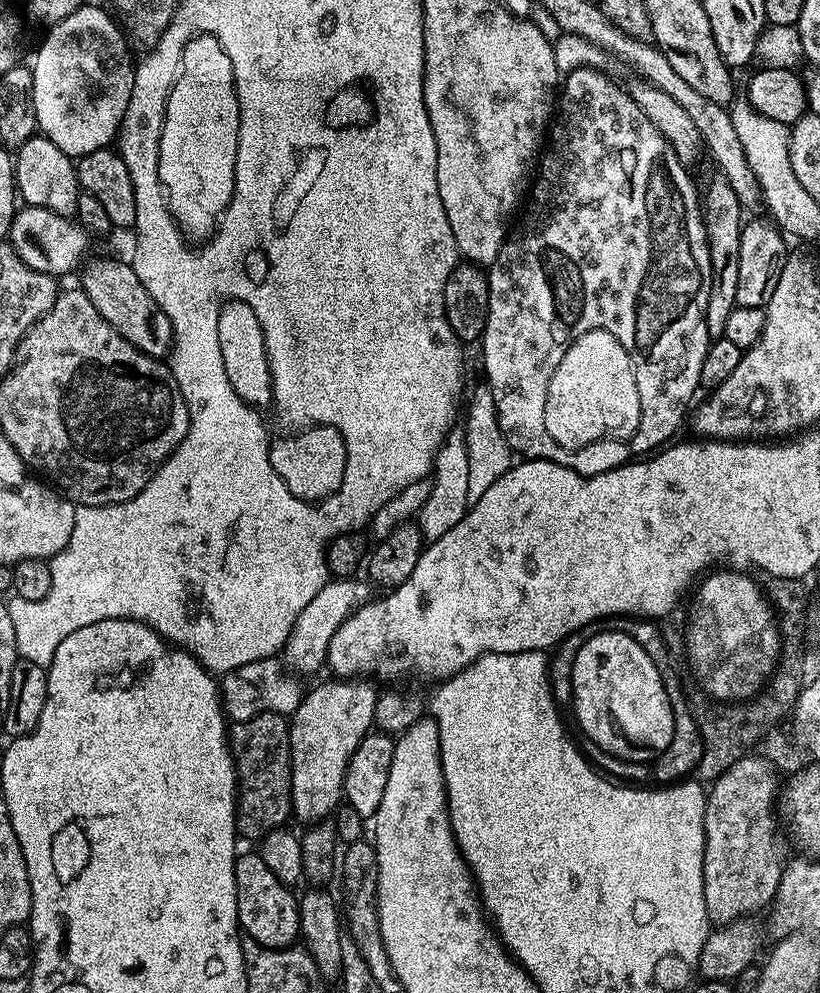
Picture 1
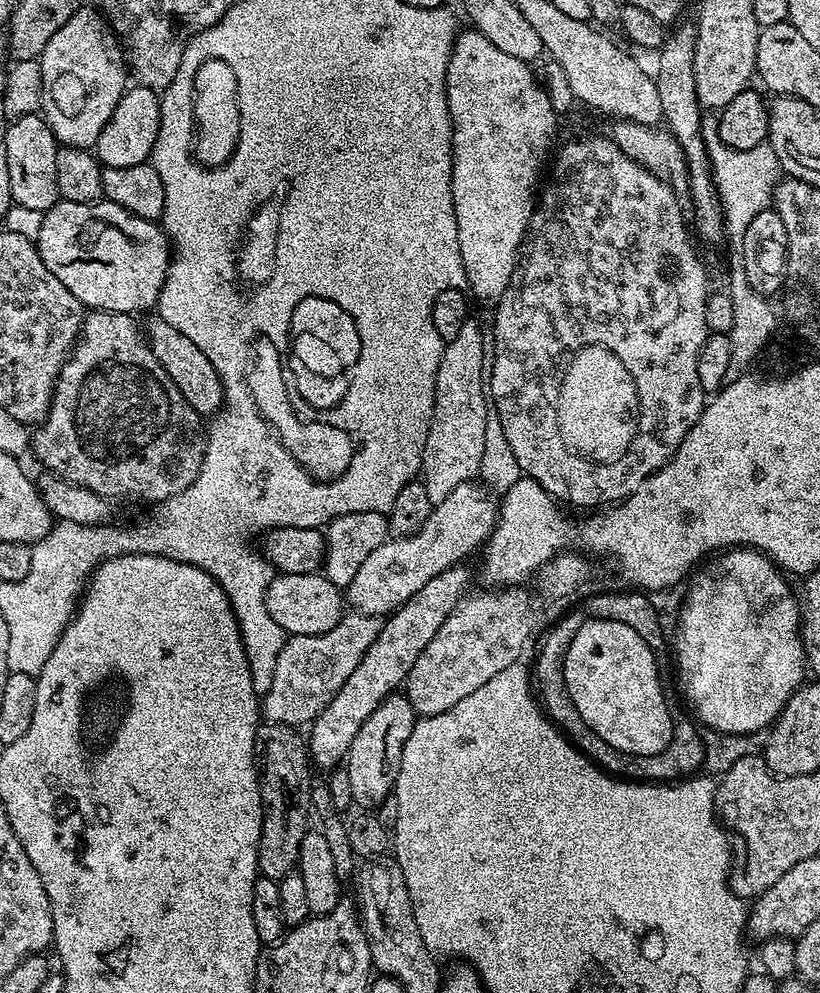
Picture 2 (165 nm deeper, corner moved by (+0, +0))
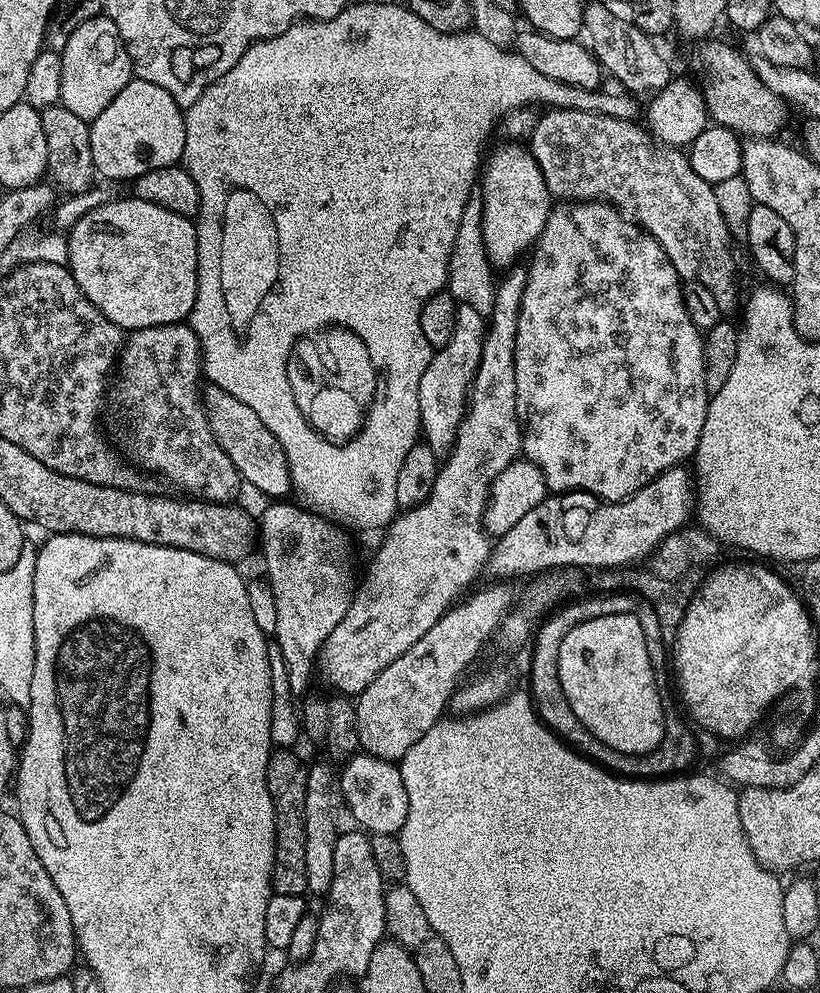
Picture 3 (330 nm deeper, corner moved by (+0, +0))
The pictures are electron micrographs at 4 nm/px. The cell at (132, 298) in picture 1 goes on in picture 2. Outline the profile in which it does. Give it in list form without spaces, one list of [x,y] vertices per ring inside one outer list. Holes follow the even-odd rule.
[[[158,314],[153,315],[148,328],[146,324],[146,339],[162,370],[166,370],[174,386],[182,390],[182,398],[186,398],[186,402],[201,418],[215,417],[226,403],[226,386],[218,378],[214,362],[210,362],[210,358],[206,358],[206,354],[202,354],[202,350],[198,350],[198,346],[194,346],[190,338],[186,338],[186,334],[178,334],[178,330],[174,330],[174,326],[170,326],[170,322],[166,322]]]

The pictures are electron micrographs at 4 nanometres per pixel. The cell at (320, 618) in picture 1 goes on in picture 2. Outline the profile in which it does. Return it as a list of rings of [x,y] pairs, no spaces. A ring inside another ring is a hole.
[[[480,482],[458,486],[458,490],[454,490],[441,504],[433,507],[426,522],[413,536],[390,538],[385,544],[378,546],[378,550],[374,550],[374,554],[370,554],[370,558],[366,558],[366,562],[358,568],[358,574],[354,574],[354,582],[350,582],[346,589],[349,602],[356,607],[353,609],[358,610],[362,616],[387,617],[402,607],[411,596],[418,594],[418,590],[422,590],[422,586],[426,586],[430,578],[438,578],[438,574],[442,574],[446,569],[463,565],[464,559],[475,548],[476,551],[483,549],[494,530],[498,504],[492,499],[494,499],[493,493]]]

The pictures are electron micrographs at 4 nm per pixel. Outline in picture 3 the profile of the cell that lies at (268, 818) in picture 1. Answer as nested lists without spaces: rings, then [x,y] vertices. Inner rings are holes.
[[[292,750],[273,751],[268,759],[268,789],[274,802],[276,815],[276,845],[274,846],[274,862],[272,863],[272,890],[275,894],[294,894],[304,896],[308,892],[306,882],[306,778],[308,764],[300,761]]]

